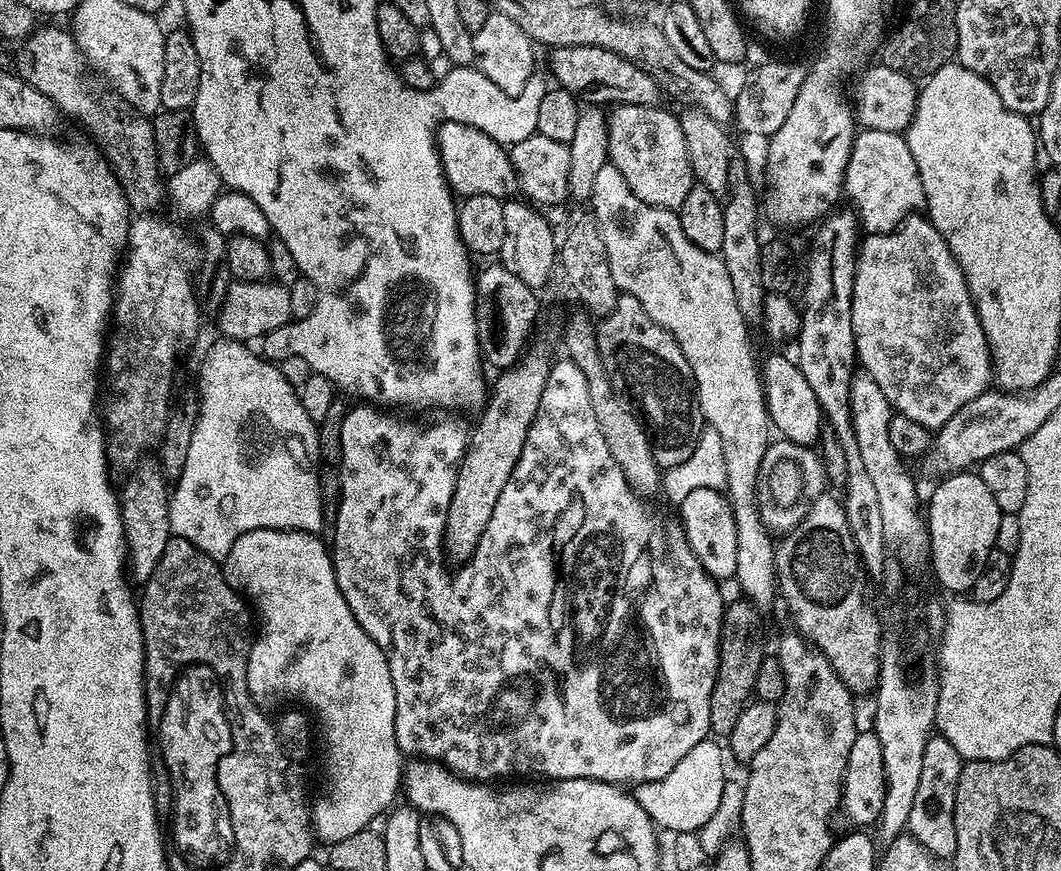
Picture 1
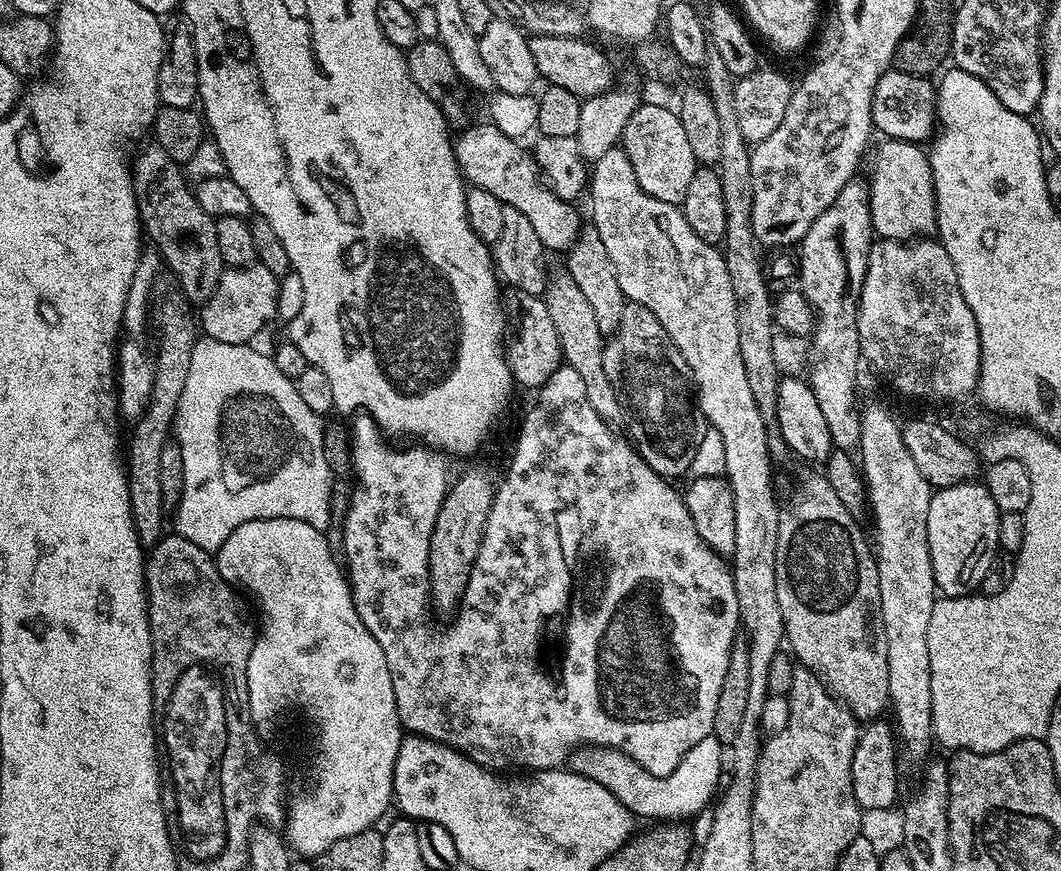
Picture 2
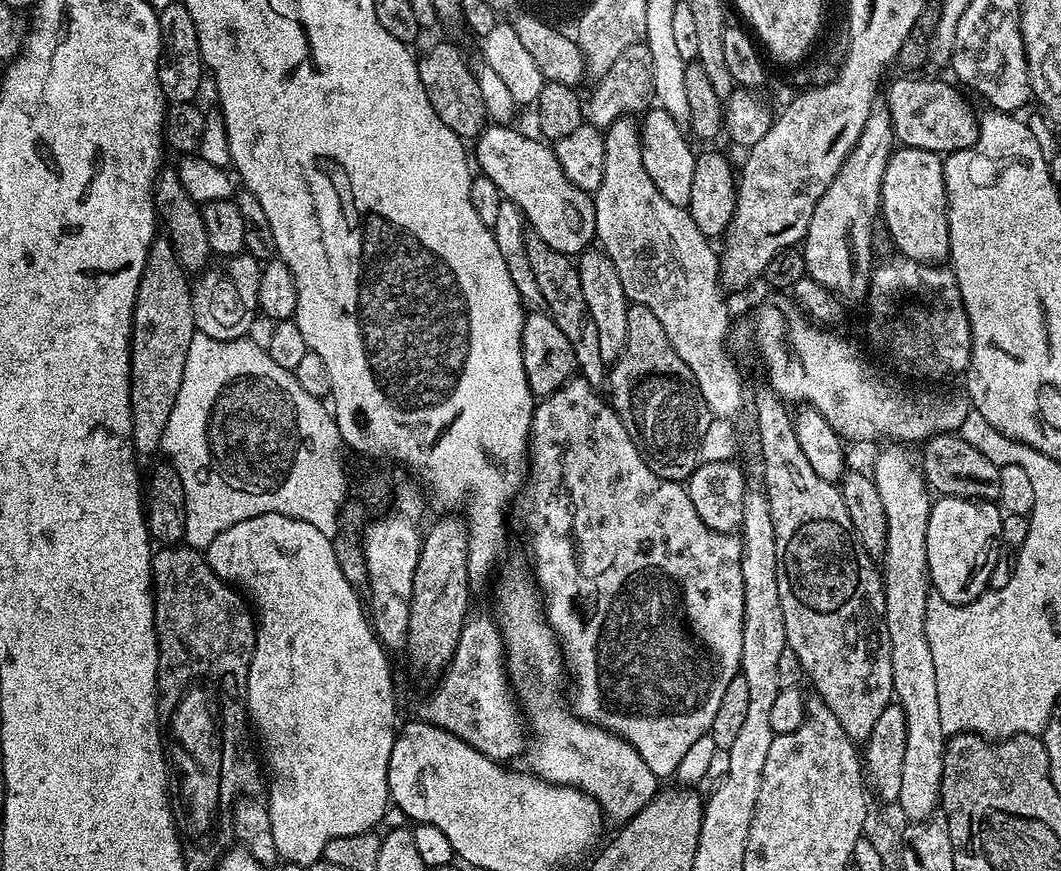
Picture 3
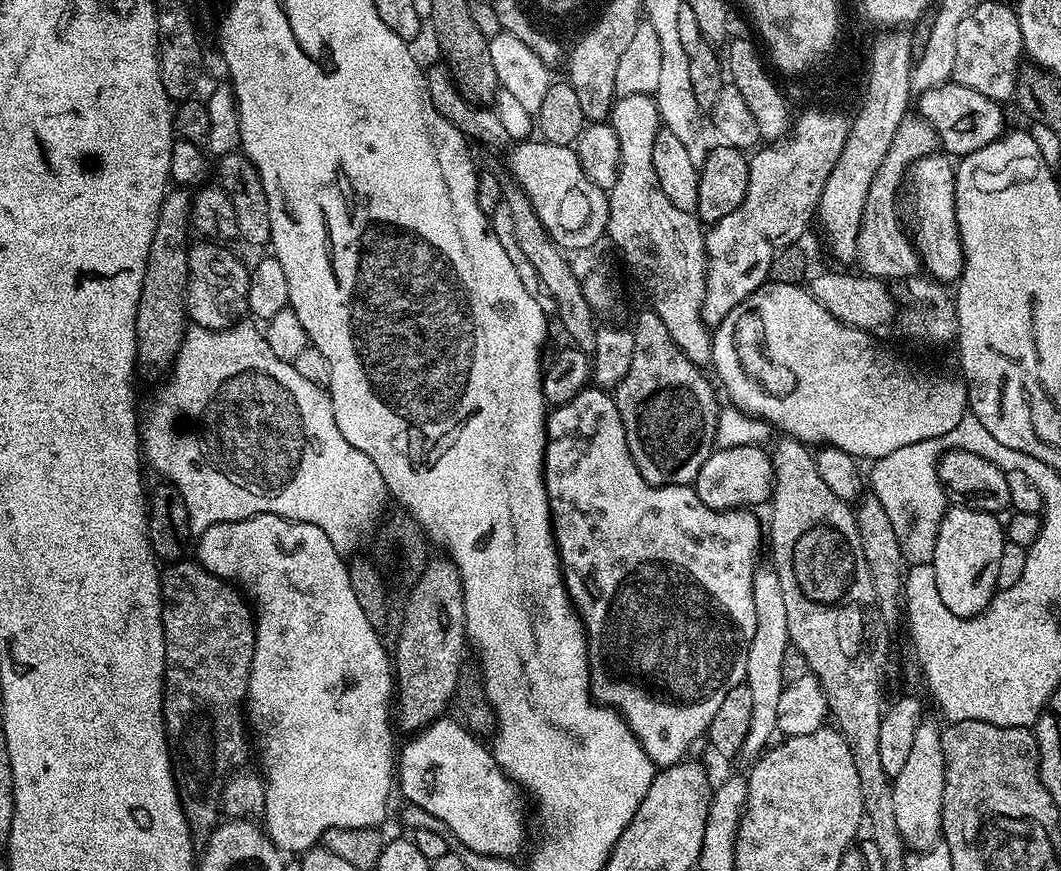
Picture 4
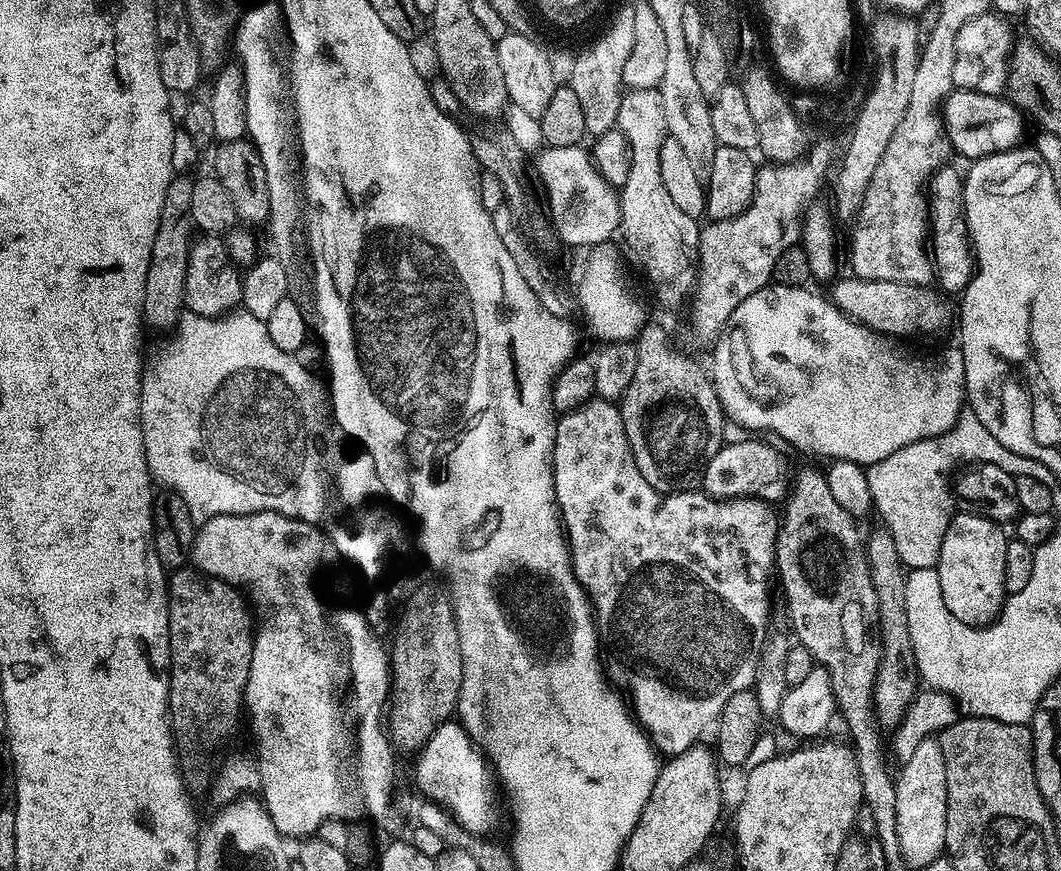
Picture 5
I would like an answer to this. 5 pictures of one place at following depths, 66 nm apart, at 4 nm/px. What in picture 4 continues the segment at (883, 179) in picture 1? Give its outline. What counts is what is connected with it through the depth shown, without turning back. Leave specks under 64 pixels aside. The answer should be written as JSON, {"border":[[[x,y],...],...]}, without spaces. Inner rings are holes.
{"border":[[[933,154],[917,160],[910,169],[910,188],[912,184],[912,226],[910,236],[915,243],[919,263],[923,271],[933,280],[945,286],[957,283],[964,269],[964,251],[960,241],[960,231],[956,221],[956,164],[948,154]]]}

